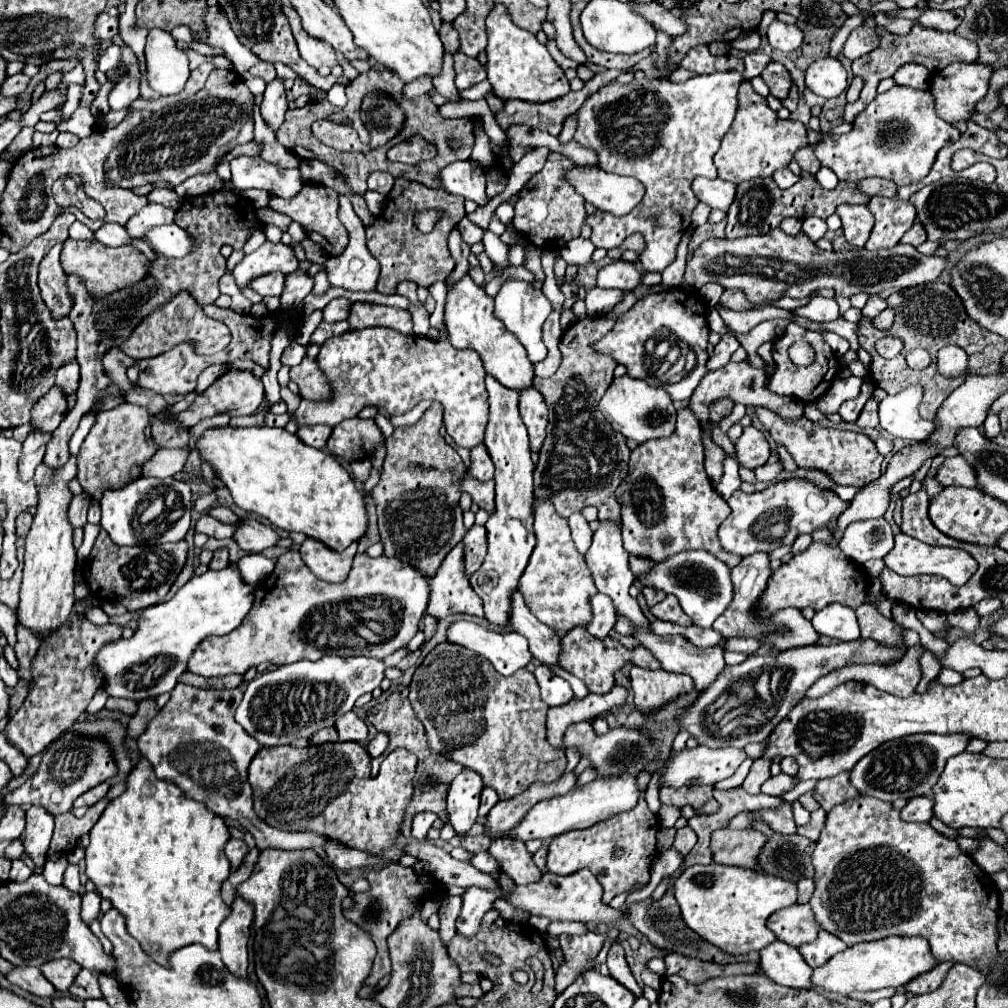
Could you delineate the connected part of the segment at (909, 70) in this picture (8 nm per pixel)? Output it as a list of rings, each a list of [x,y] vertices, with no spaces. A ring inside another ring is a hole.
[[[906,64],[904,68],[900,68],[900,72],[896,72],[894,82],[900,86],[916,88],[916,90],[928,90],[930,78],[932,78],[932,72],[928,72],[928,68],[918,64]]]

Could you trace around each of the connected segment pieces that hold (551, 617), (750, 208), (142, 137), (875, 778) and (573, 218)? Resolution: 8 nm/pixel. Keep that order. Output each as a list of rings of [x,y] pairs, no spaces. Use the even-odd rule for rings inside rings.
[[[534,500],[534,532],[536,548],[520,578],[520,594],[524,596],[530,612],[548,628],[556,632],[568,632],[576,626],[588,626],[592,622],[590,598],[596,594],[596,584],[588,570],[584,556],[576,550],[568,522],[556,514],[550,500]]]
[[[816,176],[800,178],[794,186],[782,190],[774,184],[772,178],[752,178],[746,182],[740,182],[736,186],[736,198],[728,210],[728,224],[726,224],[726,238],[742,238],[742,236],[758,236],[768,234],[770,230],[778,228],[780,222],[788,216],[794,216],[798,220],[804,220],[808,216],[828,218],[836,212],[840,204],[868,204],[870,196],[862,194],[858,190],[856,182],[838,182],[834,190],[824,190]]]
[[[214,70],[210,74],[210,80],[206,86],[194,96],[188,98],[180,104],[166,106],[164,110],[158,110],[146,120],[144,124],[138,124],[108,156],[106,156],[106,170],[124,170],[130,168],[130,176],[126,178],[128,172],[124,172],[124,188],[136,188],[148,182],[170,182],[172,186],[182,184],[186,178],[194,174],[206,174],[214,172],[220,158],[230,152],[238,144],[246,144],[254,136],[254,122],[250,122],[250,112],[254,106],[254,96],[248,90],[248,86],[242,82],[240,74],[234,70]]]
[[[920,734],[920,736],[906,736],[904,740],[892,740],[876,748],[864,756],[856,768],[852,768],[852,784],[860,794],[874,796],[884,802],[894,802],[896,798],[914,798],[914,796],[928,796],[932,786],[938,782],[946,760],[964,752],[968,744],[968,736],[936,736],[936,734]]]
[[[548,154],[546,166],[530,178],[530,182],[520,190],[520,198],[516,202],[516,230],[528,238],[540,250],[560,248],[572,238],[580,236],[580,226],[586,218],[584,198],[574,190],[574,186],[566,180],[566,172],[576,164],[562,154]]]

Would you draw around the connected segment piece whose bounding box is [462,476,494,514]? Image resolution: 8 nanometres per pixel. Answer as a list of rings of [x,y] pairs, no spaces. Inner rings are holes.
[[[464,476],[462,490],[468,492],[482,510],[486,510],[488,514],[494,512],[494,482],[492,480],[488,484],[476,484],[476,480],[472,480],[470,476]]]

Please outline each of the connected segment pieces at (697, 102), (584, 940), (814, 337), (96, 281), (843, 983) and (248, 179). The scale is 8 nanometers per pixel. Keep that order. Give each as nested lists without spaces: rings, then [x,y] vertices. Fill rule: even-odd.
[[[766,37],[762,39],[761,50],[763,52],[750,54],[734,48],[730,50],[729,55],[746,56],[742,74],[736,70],[702,74],[684,84],[650,78],[632,80],[630,84],[618,84],[614,80],[582,104],[578,110],[574,140],[596,150],[602,170],[632,176],[645,187],[644,200],[628,216],[616,218],[596,212],[596,216],[586,218],[592,226],[590,240],[596,248],[616,248],[626,236],[640,232],[646,238],[646,250],[640,254],[640,264],[646,272],[662,272],[676,260],[676,248],[682,240],[684,228],[690,226],[690,214],[698,204],[690,184],[696,176],[716,178],[712,156],[738,110],[740,82],[760,76],[760,72],[772,62],[770,56],[775,50]]]
[[[586,932],[580,936],[560,936],[560,948],[564,954],[564,962],[556,970],[556,992],[564,992],[582,972],[592,970],[592,962],[596,960],[604,940],[608,934]]]
[[[792,322],[788,324],[784,336],[780,336],[780,340],[774,342],[774,360],[776,360],[776,374],[770,380],[770,390],[778,396],[788,396],[788,398],[796,398],[802,402],[816,402],[820,396],[824,396],[828,392],[828,388],[832,386],[834,378],[840,374],[840,362],[836,358],[836,354],[832,352],[832,348],[826,344],[824,336],[818,330],[806,330],[800,324]],[[796,340],[808,340],[812,344],[812,348],[816,350],[816,362],[806,366],[806,368],[798,368],[790,362],[788,358],[788,348],[790,344],[794,344]]]
[[[66,240],[62,250],[62,268],[66,272],[72,272],[84,278],[84,284],[94,298],[102,298],[104,294],[116,292],[116,288],[120,290],[120,288],[132,286],[134,282],[140,282],[142,276],[146,274],[146,266],[148,266],[148,258],[134,246],[108,248],[108,246],[102,246],[98,240],[88,240],[88,242]]]
[[[890,936],[876,942],[864,942],[850,946],[848,950],[832,956],[824,968],[816,968],[812,974],[812,984],[818,988],[826,988],[836,994],[852,994],[852,992],[870,992],[880,988],[898,988],[906,986],[920,974],[930,972],[940,962],[932,956],[928,940],[922,936]]]
[[[238,156],[230,162],[232,166],[232,184],[238,192],[258,188],[266,190],[270,196],[278,196],[284,200],[294,198],[302,186],[302,174],[298,168],[284,170],[276,164],[264,162],[258,156]]]

